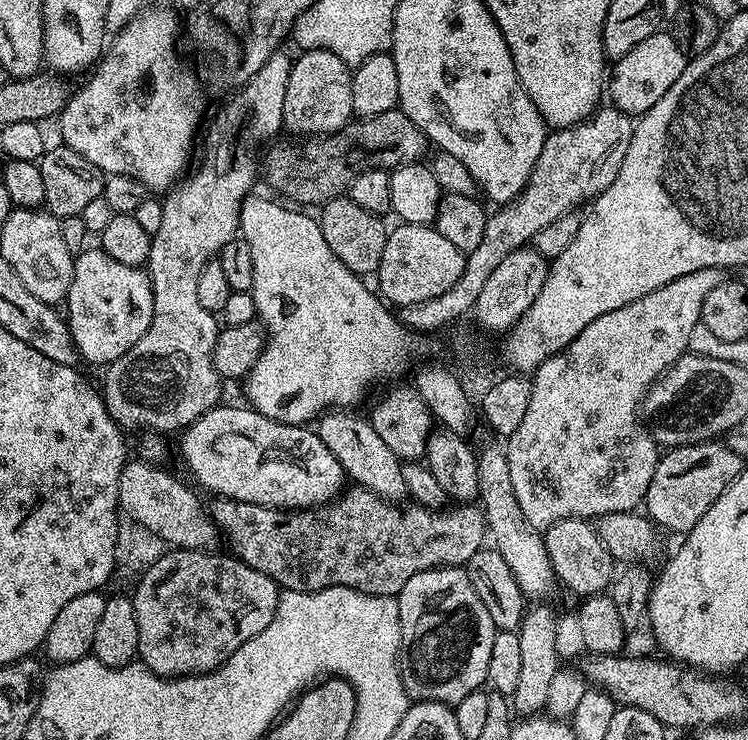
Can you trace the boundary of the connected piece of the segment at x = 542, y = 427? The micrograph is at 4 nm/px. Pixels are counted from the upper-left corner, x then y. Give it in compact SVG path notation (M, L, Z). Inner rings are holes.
M703 268L702 270L694 270L682 276L680 278L674 278L672 282L662 286L661 288L655 288L654 291L646 294L630 302L626 306L622 306L618 310L610 310L610 314L602 314L598 318L594 318L594 322L590 322L585 328L569 342L568 347L562 352L557 352L555 356L549 356L546 362L542 362L539 368L536 369L534 375L531 377L532 389L530 390L530 406L526 406L526 415L522 418L522 423L518 425L518 430L514 430L512 436L507 437L506 440L506 451L508 454L508 465L510 466L510 478L514 482L514 498L518 498L518 506L522 510L522 514L526 518L526 522L537 530L546 530L556 520L565 520L571 516L578 516L581 518L599 518L610 512L630 512L641 507L646 490L650 486L650 478L654 478L654 470L656 469L656 461L658 459L658 451L656 452L656 444L652 441L650 433L644 429L644 424L640 421L640 408L642 412L642 405L645 403L646 397L653 384L672 367L673 364L677 363L689 351L688 343L690 342L690 334L694 334L694 326L700 323L700 315L702 314L702 302L706 302L706 294L710 294L710 290L714 290L714 286L718 286L722 279L722 272L719 268Z

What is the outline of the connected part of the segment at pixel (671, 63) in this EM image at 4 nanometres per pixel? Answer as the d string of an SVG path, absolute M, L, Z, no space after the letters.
M658 30L650 38L638 42L629 52L615 61L616 69L611 69L611 103L621 112L643 114L656 105L658 98L678 82L686 63L686 54L676 45L676 39L667 31Z

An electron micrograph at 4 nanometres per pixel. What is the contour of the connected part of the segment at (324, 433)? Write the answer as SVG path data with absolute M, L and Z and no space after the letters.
M328 410L319 417L314 431L326 442L326 450L338 458L347 479L361 488L371 488L388 502L400 502L408 496L406 478L402 478L401 460L392 453L390 446L378 438L371 419L355 416L352 410Z

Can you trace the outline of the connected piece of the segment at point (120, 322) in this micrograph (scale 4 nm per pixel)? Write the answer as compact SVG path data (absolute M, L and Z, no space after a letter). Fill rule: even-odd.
M99 247L90 248L81 251L74 260L74 274L66 297L66 323L79 359L107 366L122 358L122 354L126 354L126 350L146 334L152 317L152 281L143 267L131 268L122 262L114 262L114 258L107 256Z

